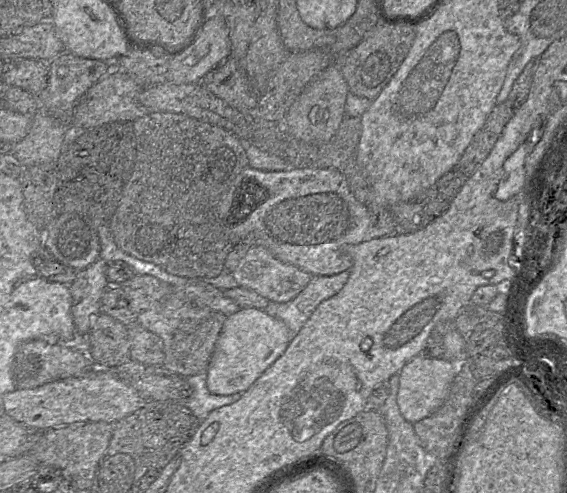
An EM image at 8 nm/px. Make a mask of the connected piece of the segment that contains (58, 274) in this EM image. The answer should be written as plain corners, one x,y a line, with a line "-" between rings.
40,246
31,256
31,262
40,277
50,283
70,287
78,272
58,261
44,246

